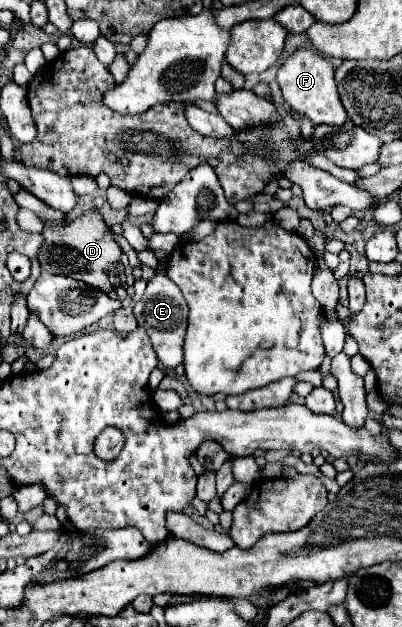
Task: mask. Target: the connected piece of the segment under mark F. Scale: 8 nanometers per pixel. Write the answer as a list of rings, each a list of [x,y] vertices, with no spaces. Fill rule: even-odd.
[[[299,48],[291,56],[285,58],[277,72],[277,82],[283,92],[283,100],[299,114],[307,116],[315,124],[343,124],[347,120],[347,112],[341,104],[339,92],[337,92],[337,82],[335,82],[335,66],[323,58],[321,54]]]

